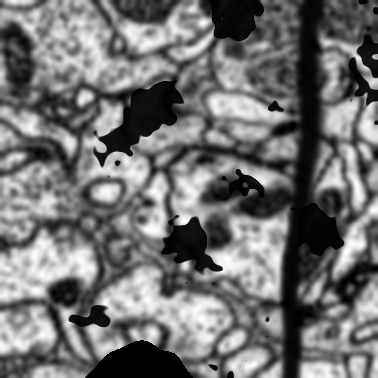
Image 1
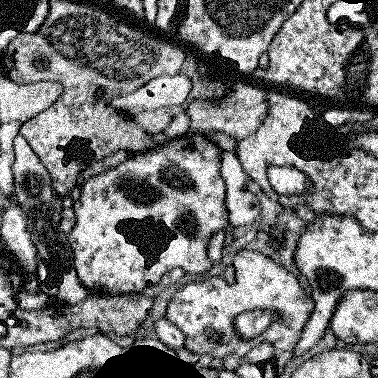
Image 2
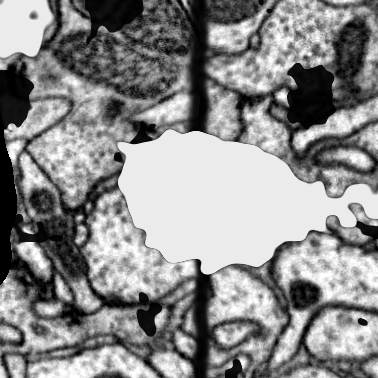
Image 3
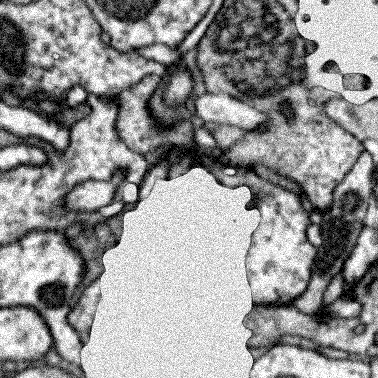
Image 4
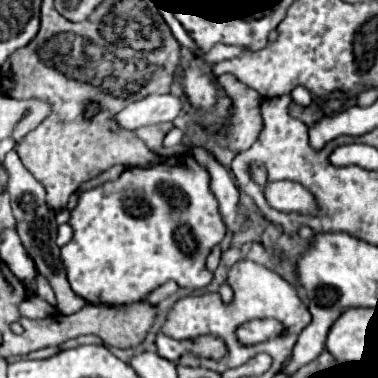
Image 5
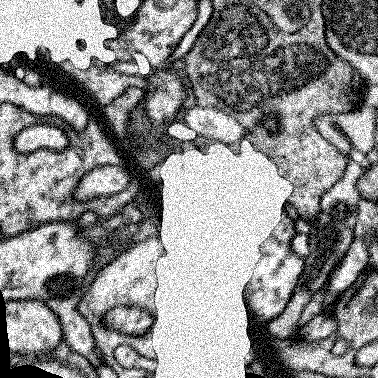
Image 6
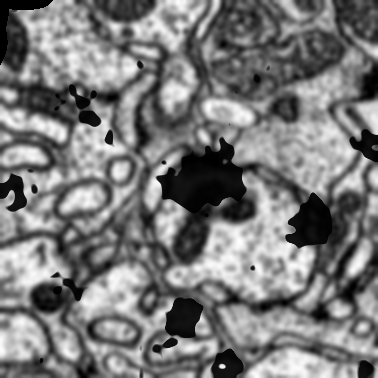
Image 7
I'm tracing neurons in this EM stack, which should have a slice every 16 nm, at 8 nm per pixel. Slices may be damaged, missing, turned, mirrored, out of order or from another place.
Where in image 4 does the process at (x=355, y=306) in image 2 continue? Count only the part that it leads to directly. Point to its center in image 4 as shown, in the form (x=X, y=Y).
(x=17, y=334)

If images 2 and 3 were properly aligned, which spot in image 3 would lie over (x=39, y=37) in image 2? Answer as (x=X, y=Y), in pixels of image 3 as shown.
(x=49, y=52)

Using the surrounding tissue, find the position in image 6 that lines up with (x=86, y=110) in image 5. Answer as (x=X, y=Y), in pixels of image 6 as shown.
(x=276, y=124)

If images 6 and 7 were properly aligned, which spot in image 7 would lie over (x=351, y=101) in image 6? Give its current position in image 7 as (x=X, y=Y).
(x=366, y=88)

